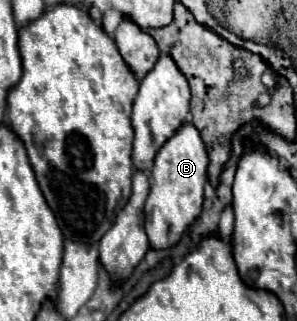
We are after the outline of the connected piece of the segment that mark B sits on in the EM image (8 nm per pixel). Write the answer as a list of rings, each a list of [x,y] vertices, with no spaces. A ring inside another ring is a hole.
[[[183,124],[155,156],[151,170],[151,192],[145,202],[145,232],[153,250],[167,250],[179,244],[185,230],[203,210],[203,188],[207,182],[207,150],[193,124]]]

